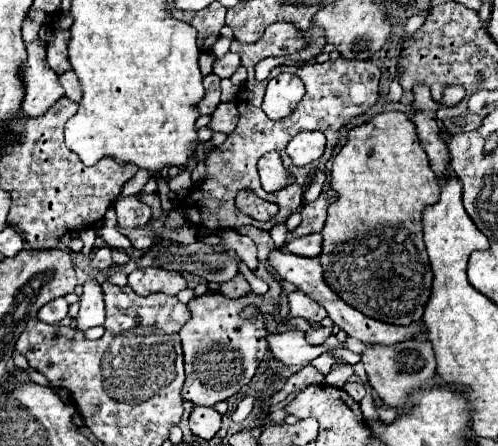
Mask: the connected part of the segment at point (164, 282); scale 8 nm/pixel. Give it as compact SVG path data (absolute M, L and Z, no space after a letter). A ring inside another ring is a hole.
M137 268L129 274L129 286L139 296L149 296L155 292L163 292L169 296L179 294L187 288L185 278L179 272L163 270L163 268Z

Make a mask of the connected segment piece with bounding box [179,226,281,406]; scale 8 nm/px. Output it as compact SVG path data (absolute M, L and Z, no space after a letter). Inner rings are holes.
M241 226L237 228L239 234L249 236L257 248L259 248L259 268L255 274L263 278L265 282L271 282L269 292L261 298L257 294L243 296L239 300L231 300L223 294L205 294L199 298L193 298L187 306L191 310L189 322L181 328L179 336L183 342L183 354L185 354L185 386L183 386L183 400L195 404L195 406L215 406L217 402L223 402L235 394L241 392L243 384L249 384L255 376L255 370L259 362L265 358L267 352L267 340L265 340L265 314L261 310L277 310L277 300L281 294L281 286L273 276L265 270L265 258L269 258L269 252L275 250L275 244L267 230L259 230L255 226ZM249 306L255 306L257 312L253 318L241 318L241 312ZM235 324L235 338L231 334L231 328Z

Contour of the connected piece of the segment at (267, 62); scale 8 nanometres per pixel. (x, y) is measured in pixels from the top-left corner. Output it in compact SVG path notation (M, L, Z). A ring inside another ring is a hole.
M265 58L261 60L257 66L255 66L255 78L257 80L267 80L269 72L279 66L279 64L285 64L285 58Z

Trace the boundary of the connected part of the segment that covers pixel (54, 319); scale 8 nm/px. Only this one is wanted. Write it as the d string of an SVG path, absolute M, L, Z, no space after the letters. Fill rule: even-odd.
M55 298L51 300L51 304L45 304L37 316L47 324L59 324L61 320L67 318L67 310L69 310L69 304L65 302L65 298Z

